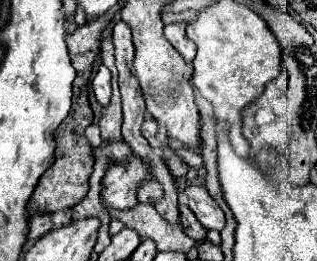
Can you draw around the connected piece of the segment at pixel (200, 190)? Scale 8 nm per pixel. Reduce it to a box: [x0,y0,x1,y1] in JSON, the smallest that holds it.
[185,185,225,231]

